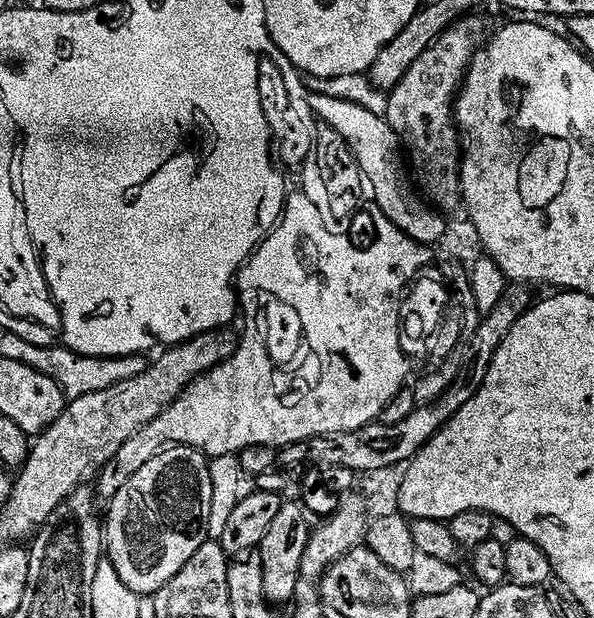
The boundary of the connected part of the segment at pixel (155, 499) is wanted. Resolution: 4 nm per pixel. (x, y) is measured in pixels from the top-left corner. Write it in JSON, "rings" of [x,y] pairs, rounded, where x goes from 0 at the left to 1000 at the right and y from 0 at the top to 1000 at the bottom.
{"rings":[[[311,720],[285,723],[253,743],[253,749],[246,749],[232,769],[221,772],[212,788],[205,788],[205,794],[199,794],[195,806],[185,812],[184,824],[189,825],[178,830],[178,901],[192,911],[192,924],[199,924],[199,934],[212,943],[212,950],[219,950],[219,956],[259,963],[279,950],[279,943],[286,943],[286,937],[293,937],[293,930],[300,930],[320,905],[327,905],[333,885],[352,874],[357,833],[352,748],[352,741],[332,727],[316,727]]]}

